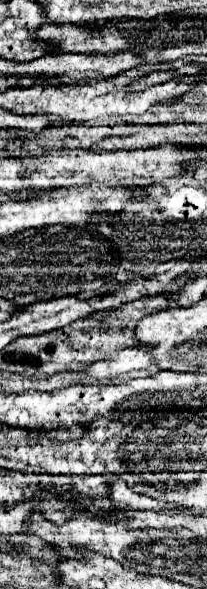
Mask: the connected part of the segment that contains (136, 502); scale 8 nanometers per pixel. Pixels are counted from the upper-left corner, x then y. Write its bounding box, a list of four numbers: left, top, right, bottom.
[109,480,165,512]

